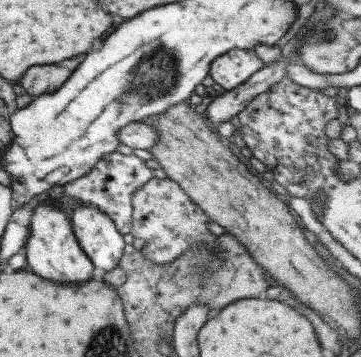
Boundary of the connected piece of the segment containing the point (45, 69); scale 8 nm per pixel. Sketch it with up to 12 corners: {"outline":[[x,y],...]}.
{"outline":[[36,65],[19,82],[35,97],[66,85],[72,67]]}

